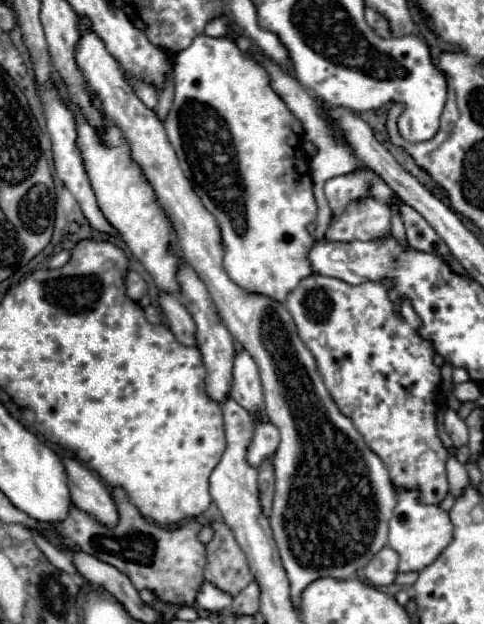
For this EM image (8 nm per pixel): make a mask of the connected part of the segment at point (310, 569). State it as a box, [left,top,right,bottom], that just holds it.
[76,18,396,606]

